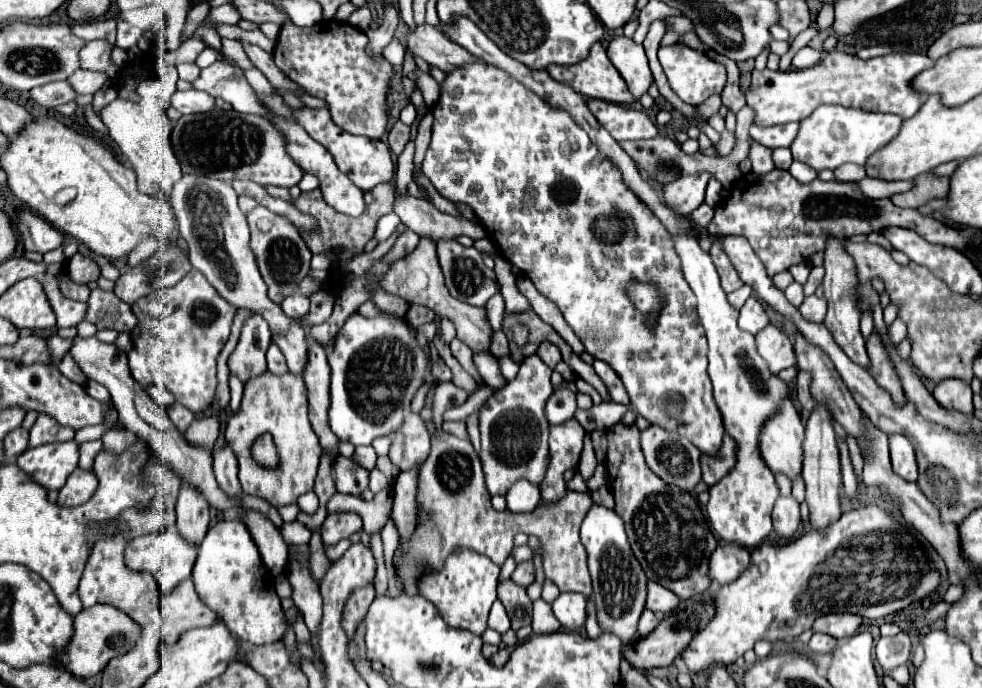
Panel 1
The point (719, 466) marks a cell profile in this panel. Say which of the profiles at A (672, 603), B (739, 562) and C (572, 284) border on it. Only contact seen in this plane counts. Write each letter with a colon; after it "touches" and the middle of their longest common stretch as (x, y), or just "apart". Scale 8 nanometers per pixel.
A: apart
B: apart
C: touches (718, 450)

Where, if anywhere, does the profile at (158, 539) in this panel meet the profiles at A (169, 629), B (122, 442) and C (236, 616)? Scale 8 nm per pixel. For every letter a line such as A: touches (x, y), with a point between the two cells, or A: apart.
A: touches (176, 586)
B: apart
C: touches (194, 562)

